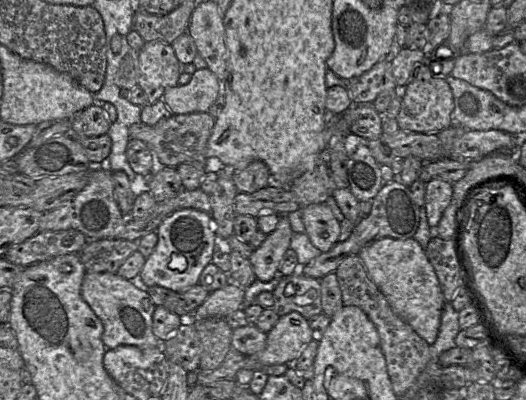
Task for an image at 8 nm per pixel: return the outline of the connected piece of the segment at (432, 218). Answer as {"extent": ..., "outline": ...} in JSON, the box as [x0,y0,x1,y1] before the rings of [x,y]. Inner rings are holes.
{"extent":[425,179,453,228],"outline":[[[440,179],[426,183],[425,209],[428,224],[436,228],[453,197],[453,184]]]}

